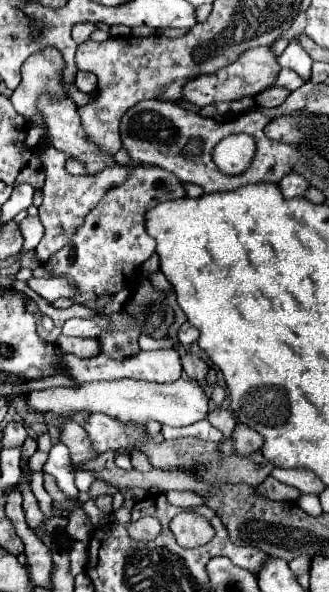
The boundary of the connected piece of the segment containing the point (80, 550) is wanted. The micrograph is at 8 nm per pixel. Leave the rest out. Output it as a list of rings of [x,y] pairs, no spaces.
[[[77,542],[77,546],[73,546],[73,550],[69,552],[69,572],[71,576],[77,576],[85,570],[87,564],[87,544],[85,542]]]

